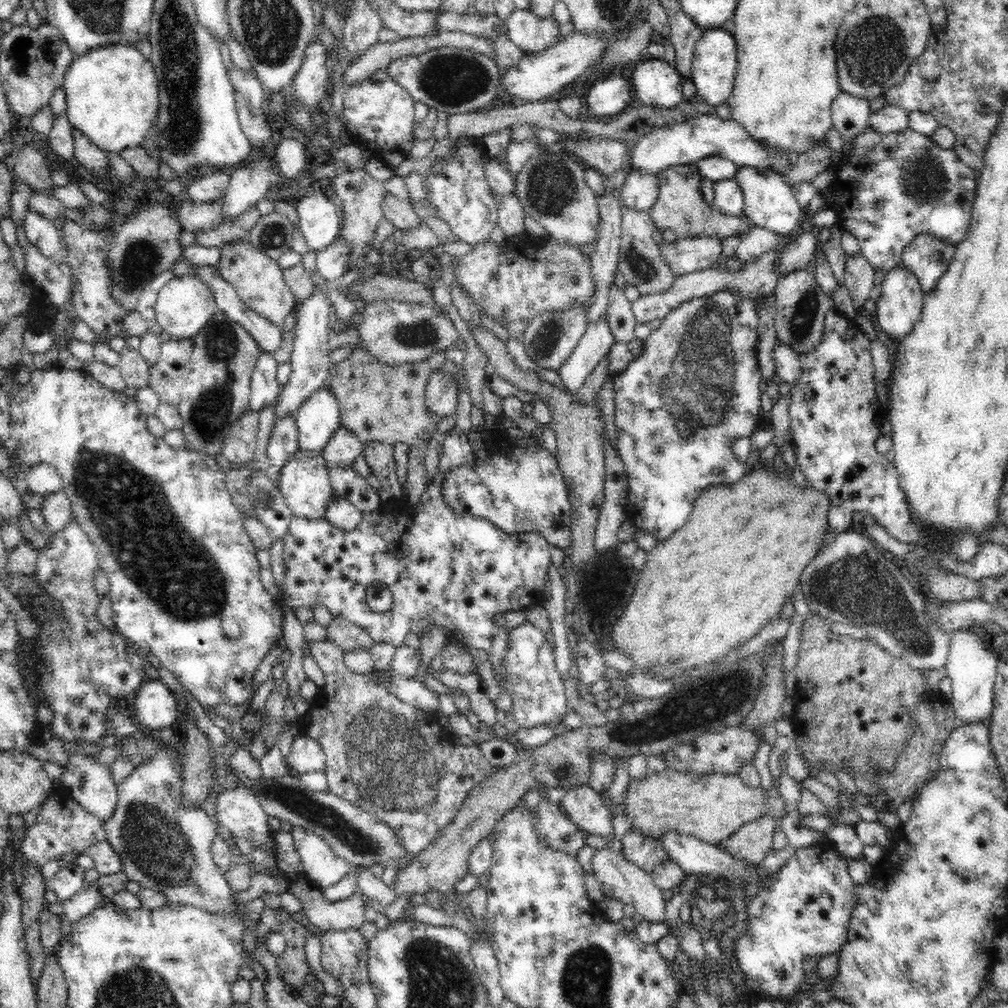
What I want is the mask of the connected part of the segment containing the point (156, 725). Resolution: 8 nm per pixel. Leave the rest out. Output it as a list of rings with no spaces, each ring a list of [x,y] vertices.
[[[153,674],[137,688],[134,708],[133,720],[149,732],[159,733],[161,728],[177,723],[176,693]]]

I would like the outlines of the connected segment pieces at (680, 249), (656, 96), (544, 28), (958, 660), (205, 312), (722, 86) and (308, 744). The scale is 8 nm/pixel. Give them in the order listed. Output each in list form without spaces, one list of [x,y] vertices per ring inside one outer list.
[[[702,236],[676,239],[674,243],[664,241],[659,244],[661,257],[666,261],[666,264],[672,269],[672,274],[676,277],[686,273],[704,270],[714,267],[720,255],[722,254],[722,243],[724,238],[717,236]]]
[[[646,57],[636,63],[634,73],[632,74],[634,90],[636,90],[637,102],[644,106],[654,108],[674,108],[684,99],[682,92],[682,81],[680,73],[675,66],[671,66],[666,60],[653,59]]]
[[[514,9],[504,21],[508,39],[527,54],[544,52],[560,42],[560,24],[553,16],[540,18],[528,9]]]
[[[958,630],[951,633],[946,673],[951,680],[953,698],[950,700],[955,714],[955,726],[962,723],[980,722],[990,718],[994,706],[994,685],[997,678],[998,654],[994,654],[980,634]]]
[[[182,275],[169,280],[159,292],[155,304],[154,320],[172,339],[189,339],[196,336],[202,327],[216,314],[217,302],[212,289],[196,275]]]
[[[722,27],[704,30],[702,38],[696,42],[690,76],[698,96],[713,107],[726,103],[733,93],[737,62],[737,45],[732,33]]]
[[[299,734],[292,743],[289,754],[290,766],[300,775],[307,772],[325,773],[325,756],[317,740]]]

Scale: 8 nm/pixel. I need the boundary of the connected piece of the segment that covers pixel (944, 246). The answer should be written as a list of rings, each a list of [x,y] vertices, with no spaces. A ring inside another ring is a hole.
[[[920,233],[903,250],[901,264],[914,272],[921,289],[927,293],[946,272],[954,253],[955,245],[928,233]]]

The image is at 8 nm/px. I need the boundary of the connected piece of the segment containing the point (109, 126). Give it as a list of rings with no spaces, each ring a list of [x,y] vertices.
[[[110,44],[90,50],[88,54],[76,55],[74,62],[66,71],[63,84],[66,91],[66,114],[72,127],[82,131],[98,149],[120,153],[129,146],[145,146],[145,137],[158,116],[160,93],[158,75],[154,72],[152,61],[144,58],[132,44]]]

